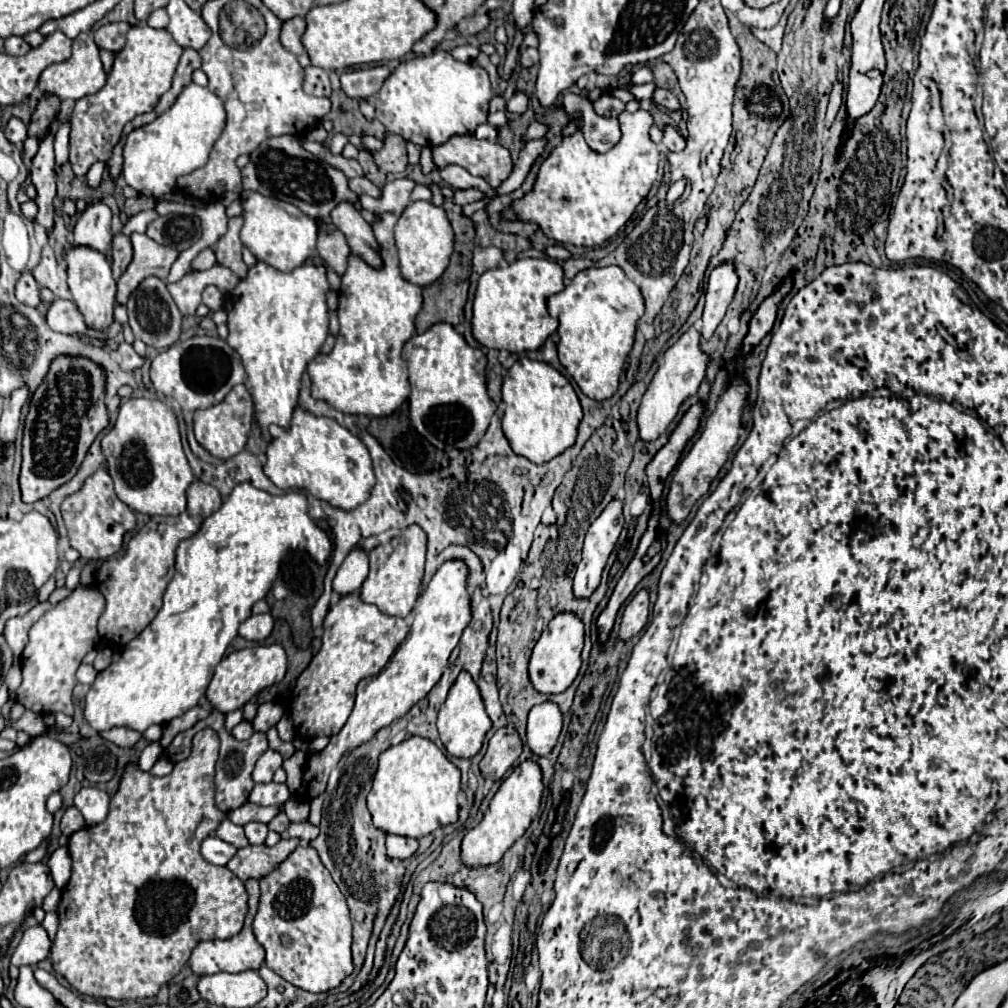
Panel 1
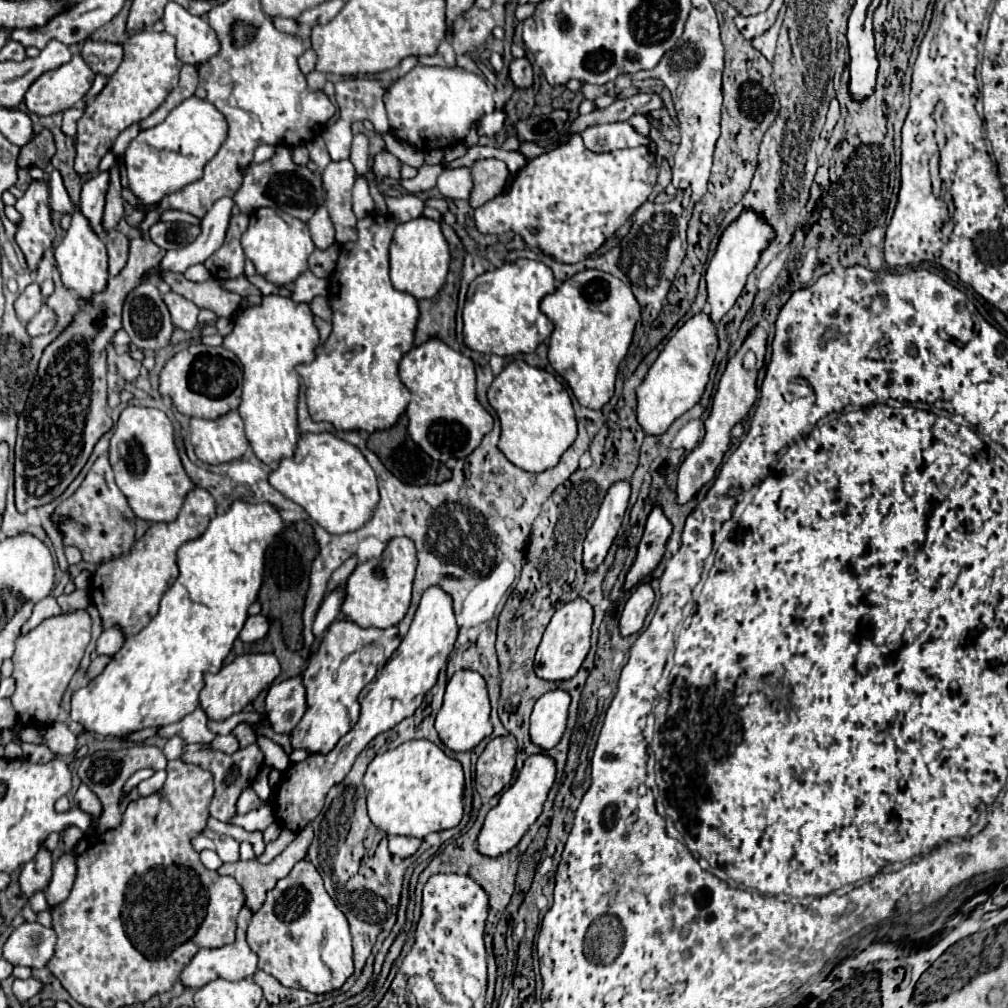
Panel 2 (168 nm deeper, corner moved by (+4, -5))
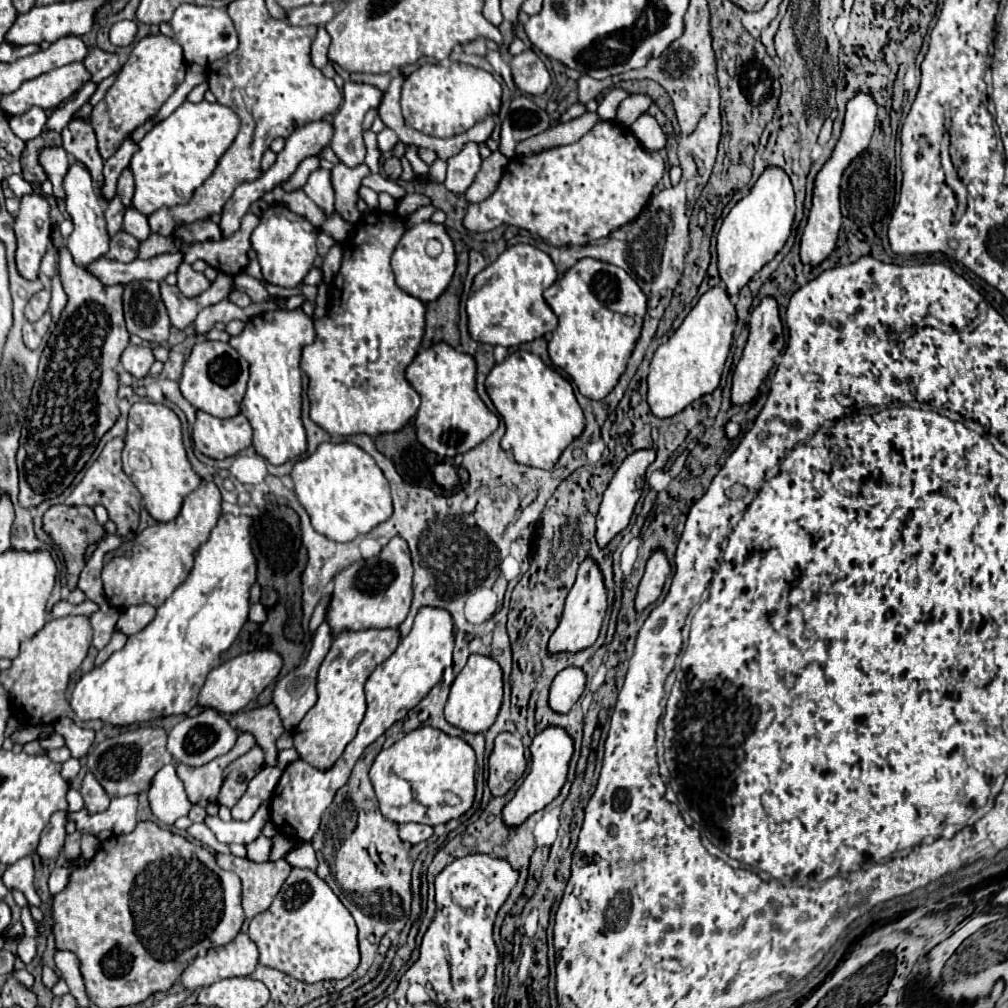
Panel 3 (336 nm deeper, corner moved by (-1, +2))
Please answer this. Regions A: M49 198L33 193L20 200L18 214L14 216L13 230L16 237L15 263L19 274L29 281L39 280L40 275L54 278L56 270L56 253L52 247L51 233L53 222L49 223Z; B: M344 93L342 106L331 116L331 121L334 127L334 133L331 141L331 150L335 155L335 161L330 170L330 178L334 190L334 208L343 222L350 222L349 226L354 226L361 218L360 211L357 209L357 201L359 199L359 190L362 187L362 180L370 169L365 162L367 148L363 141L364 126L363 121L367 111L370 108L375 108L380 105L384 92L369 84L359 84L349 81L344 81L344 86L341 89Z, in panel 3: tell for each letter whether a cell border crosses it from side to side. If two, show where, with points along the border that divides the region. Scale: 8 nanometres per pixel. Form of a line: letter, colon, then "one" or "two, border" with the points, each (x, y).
A: two, border (51, 247), (42, 255), (39, 262), (39, 272), (41, 274)
B: two, border (337, 161), (340, 160), (350, 167), (363, 164)

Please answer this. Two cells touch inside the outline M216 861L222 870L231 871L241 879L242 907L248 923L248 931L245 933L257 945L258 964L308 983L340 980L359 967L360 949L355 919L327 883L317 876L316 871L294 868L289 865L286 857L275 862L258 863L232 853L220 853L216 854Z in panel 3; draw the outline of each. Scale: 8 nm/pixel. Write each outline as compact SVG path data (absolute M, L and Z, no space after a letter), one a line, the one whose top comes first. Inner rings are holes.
M220 853L216 854L216 861L222 870L231 871L241 879L242 907L247 920L254 918L254 916L261 914L261 912L265 912L271 906L273 899L279 893L279 889L283 886L292 870L292 866L289 865L286 857L275 862L267 861L258 863L248 860L247 857L237 857L232 853Z
M292 867L271 906L247 923L245 933L257 945L258 964L279 970L291 978L308 983L340 980L359 967L355 919L316 871Z

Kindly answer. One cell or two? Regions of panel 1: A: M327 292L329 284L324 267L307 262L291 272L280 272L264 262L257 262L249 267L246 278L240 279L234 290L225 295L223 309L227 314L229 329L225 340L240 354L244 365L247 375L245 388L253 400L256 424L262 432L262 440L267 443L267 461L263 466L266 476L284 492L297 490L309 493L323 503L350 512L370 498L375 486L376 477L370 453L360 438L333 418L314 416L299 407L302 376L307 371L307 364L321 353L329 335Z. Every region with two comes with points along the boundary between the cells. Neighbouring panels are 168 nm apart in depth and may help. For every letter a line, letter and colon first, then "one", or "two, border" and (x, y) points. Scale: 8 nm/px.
A: two, border (298, 407), (292, 412), (287, 427), (272, 424), (268, 428), (272, 438), (269, 443)

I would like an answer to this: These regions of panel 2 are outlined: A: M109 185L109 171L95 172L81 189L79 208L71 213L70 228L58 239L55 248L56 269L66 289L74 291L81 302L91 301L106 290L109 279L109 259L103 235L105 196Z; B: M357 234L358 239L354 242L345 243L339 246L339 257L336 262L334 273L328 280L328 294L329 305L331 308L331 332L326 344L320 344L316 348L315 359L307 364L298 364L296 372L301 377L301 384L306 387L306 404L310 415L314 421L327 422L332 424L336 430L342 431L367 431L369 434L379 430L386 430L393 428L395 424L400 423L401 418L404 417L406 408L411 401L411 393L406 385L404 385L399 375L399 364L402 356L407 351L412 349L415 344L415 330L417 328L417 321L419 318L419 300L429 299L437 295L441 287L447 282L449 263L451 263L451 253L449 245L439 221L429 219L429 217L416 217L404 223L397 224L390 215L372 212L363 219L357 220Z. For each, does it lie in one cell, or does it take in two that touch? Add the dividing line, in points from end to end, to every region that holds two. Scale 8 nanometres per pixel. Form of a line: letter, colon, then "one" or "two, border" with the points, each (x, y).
A: two, border (77, 209), (87, 220), (89, 228), (102, 238)
B: two, border (397, 224), (388, 248), (389, 280), (395, 288), (408, 292), (418, 300)

